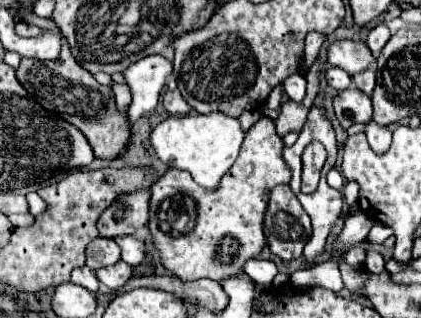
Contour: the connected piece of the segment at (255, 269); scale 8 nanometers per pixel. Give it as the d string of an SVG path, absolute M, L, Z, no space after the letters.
M250 259L250 263L246 263L246 275L256 283L270 283L276 273L278 273L278 265L274 261Z

